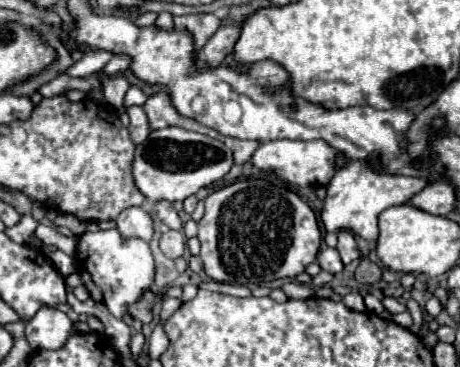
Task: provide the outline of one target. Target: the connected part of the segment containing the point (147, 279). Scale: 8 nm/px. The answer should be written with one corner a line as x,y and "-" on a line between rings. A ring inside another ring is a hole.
117,229
85,231
77,241
75,269
91,299
103,303
115,317
129,315
129,307
139,303
141,295
155,283
155,261
149,243
143,239
125,239

